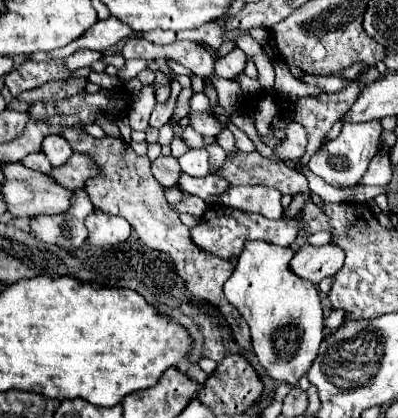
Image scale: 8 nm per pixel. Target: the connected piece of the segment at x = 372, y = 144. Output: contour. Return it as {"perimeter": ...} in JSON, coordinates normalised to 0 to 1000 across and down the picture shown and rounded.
{"perimeter":[[[920,289],[920,294],[884,294],[884,299],[864,299],[859,318],[824,337],[814,347],[814,356],[804,352],[799,366],[779,380],[774,400],[789,419],[809,423],[819,438],[839,443],[839,447],[889,447],[899,443],[899,433],[910,428],[910,419],[925,404],[930,380],[950,366],[950,333],[955,333],[960,304],[955,289]]]}

